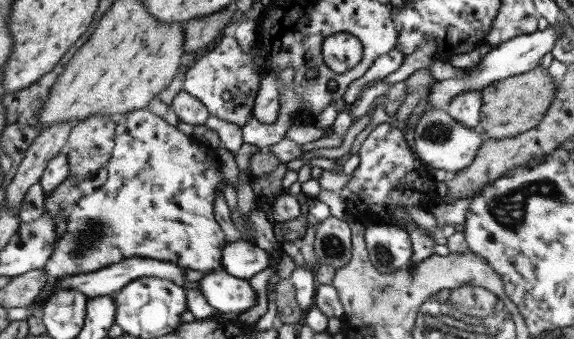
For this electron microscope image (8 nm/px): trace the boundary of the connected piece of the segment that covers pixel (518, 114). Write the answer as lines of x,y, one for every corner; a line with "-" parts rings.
541,66
524,74
490,83
482,90
482,106
478,130
484,131
490,139
503,140
515,138
532,130
543,120
556,96
556,84
548,69

